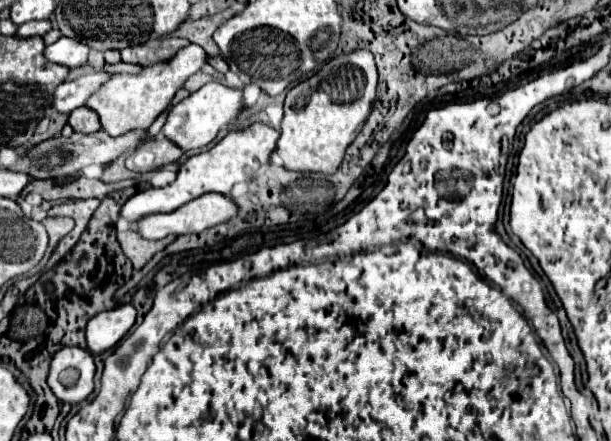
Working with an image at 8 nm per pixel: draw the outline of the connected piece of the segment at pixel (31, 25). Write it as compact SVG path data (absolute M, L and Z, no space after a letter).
M32 20L18 28L18 36L44 36L52 28L50 20Z

